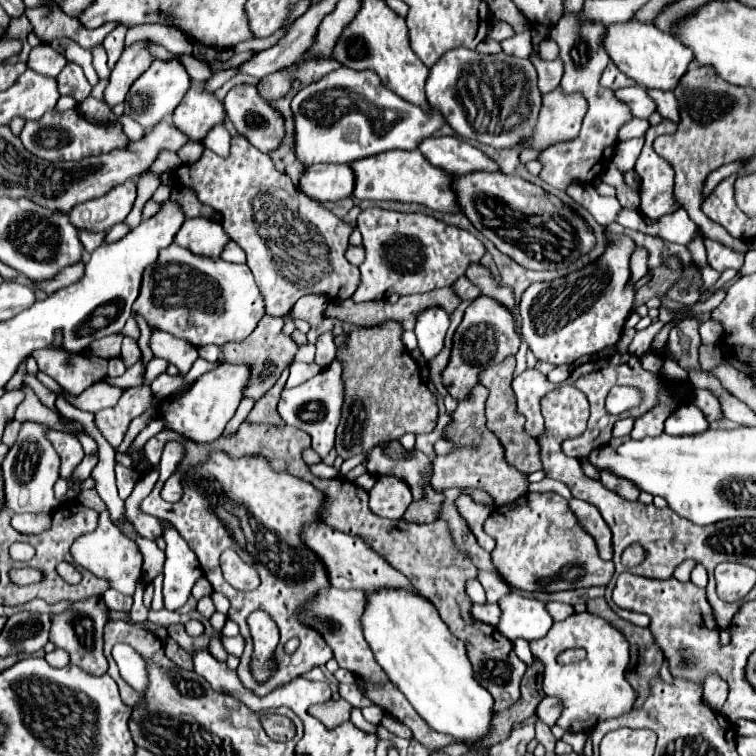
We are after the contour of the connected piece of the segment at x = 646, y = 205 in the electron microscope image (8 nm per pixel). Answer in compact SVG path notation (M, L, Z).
M662 120L658 126L652 126L646 132L644 148L642 148L640 158L634 166L634 170L642 178L642 182L640 182L640 196L642 196L640 210L652 220L676 210L673 196L675 171L652 148L652 142L656 136L674 134L676 129L677 124L674 124L672 120Z

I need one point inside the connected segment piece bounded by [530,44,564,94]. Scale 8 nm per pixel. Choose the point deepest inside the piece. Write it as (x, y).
(549, 73)

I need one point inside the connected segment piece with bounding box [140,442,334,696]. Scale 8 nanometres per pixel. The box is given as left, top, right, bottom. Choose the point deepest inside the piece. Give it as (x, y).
(242, 504)

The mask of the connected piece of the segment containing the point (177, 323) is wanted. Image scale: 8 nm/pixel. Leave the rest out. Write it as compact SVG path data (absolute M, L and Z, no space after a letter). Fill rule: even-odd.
M170 244L168 250L160 250L156 266L144 270L140 296L136 298L132 310L144 316L150 328L158 328L176 338L188 340L196 348L206 346L206 344L222 346L226 342L240 342L246 336L250 336L258 320L264 316L258 286L252 278L250 268L246 268L246 264L232 264L222 258L196 256L190 250L180 248L176 244Z

